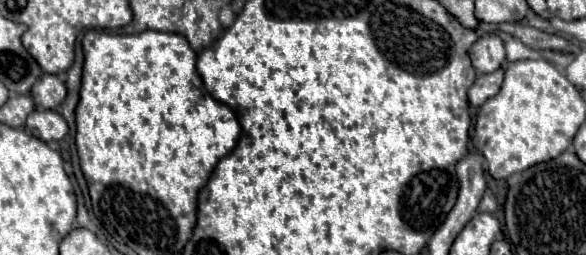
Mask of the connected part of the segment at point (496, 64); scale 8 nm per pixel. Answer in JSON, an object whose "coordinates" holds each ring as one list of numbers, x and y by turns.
{"coordinates":[[488,34,488,36,478,38,470,46,470,60,472,60,472,66,480,74,488,74,488,72,502,68,504,60,506,60,504,42,496,34]]}

